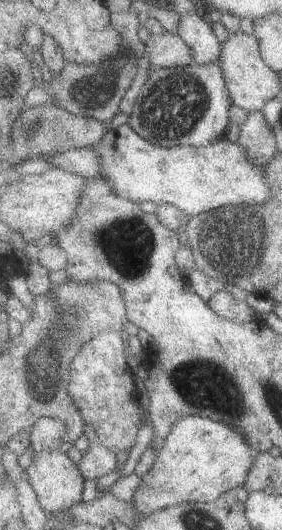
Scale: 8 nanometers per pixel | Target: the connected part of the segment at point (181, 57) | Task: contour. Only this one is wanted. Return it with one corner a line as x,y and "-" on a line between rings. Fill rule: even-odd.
178,34
153,35
148,42
151,66
185,67
195,64
194,49

